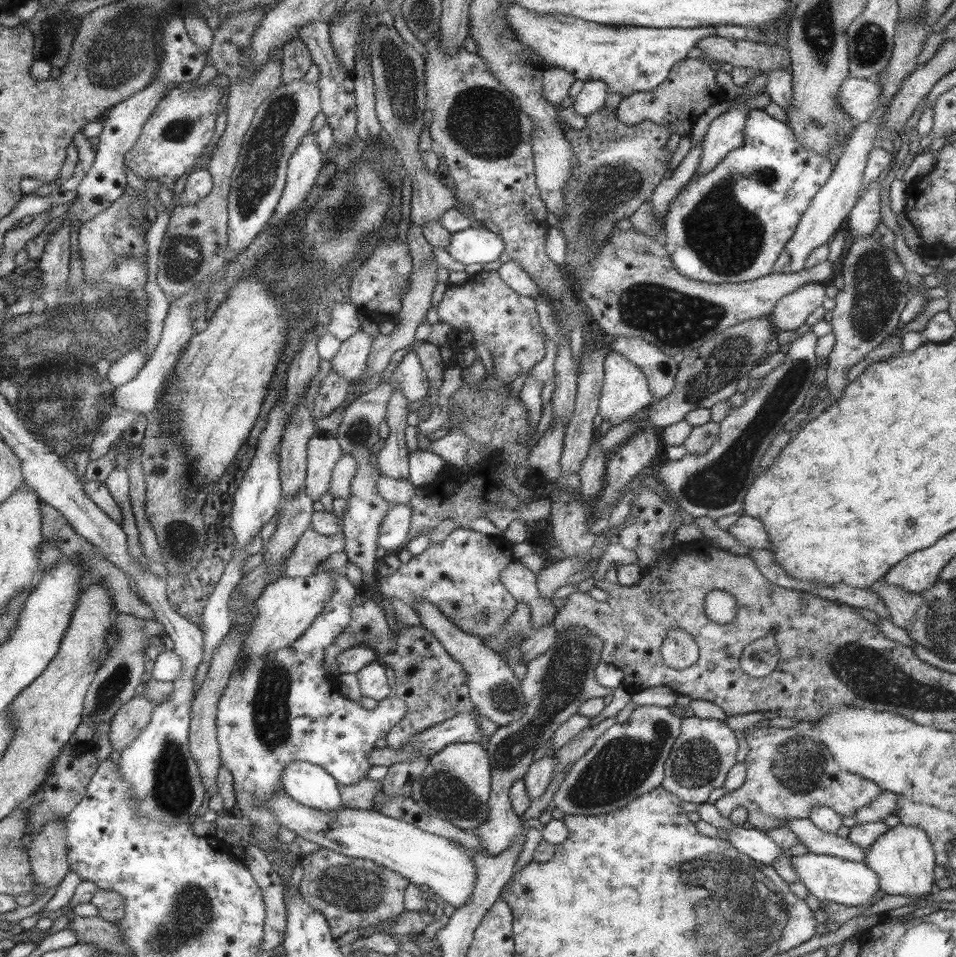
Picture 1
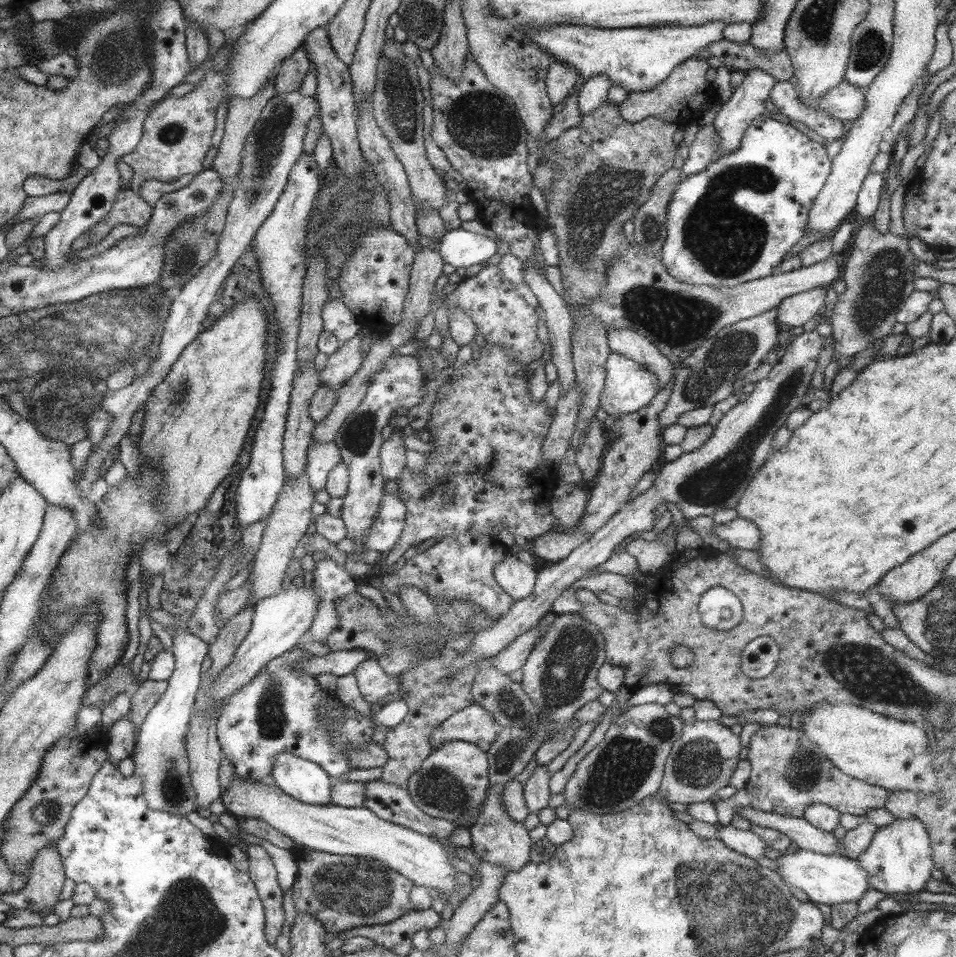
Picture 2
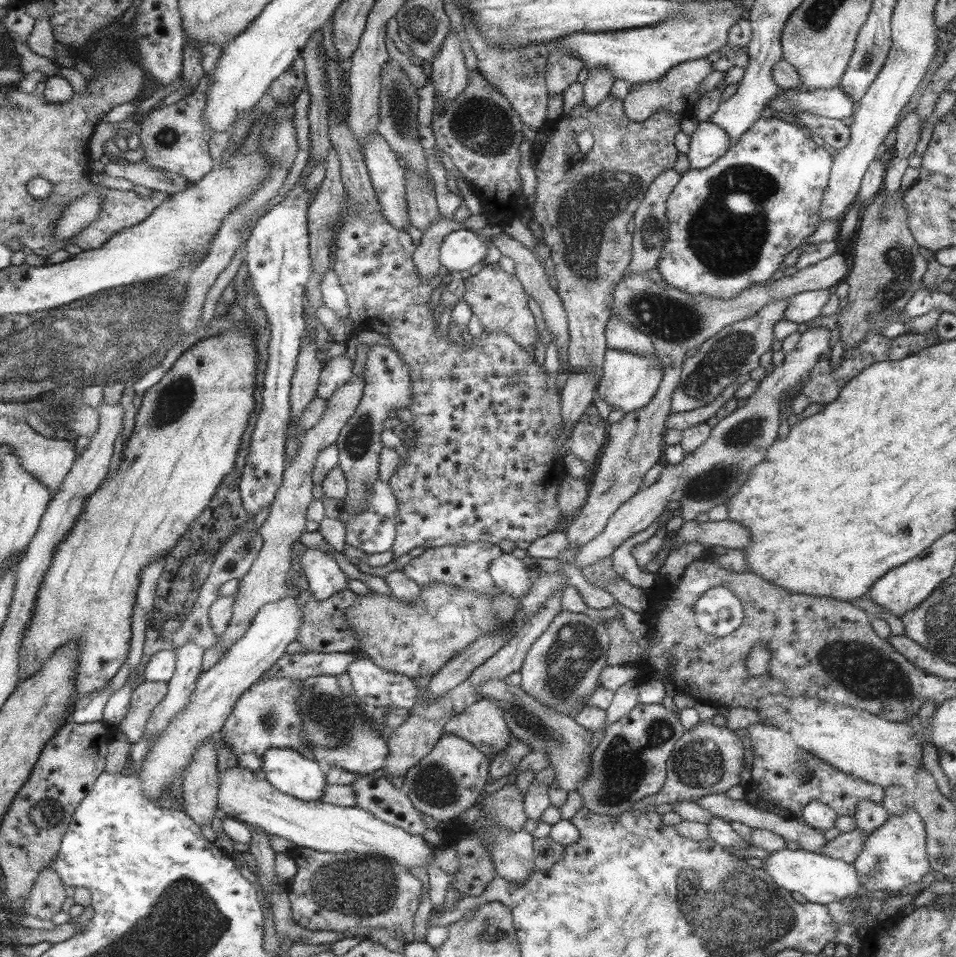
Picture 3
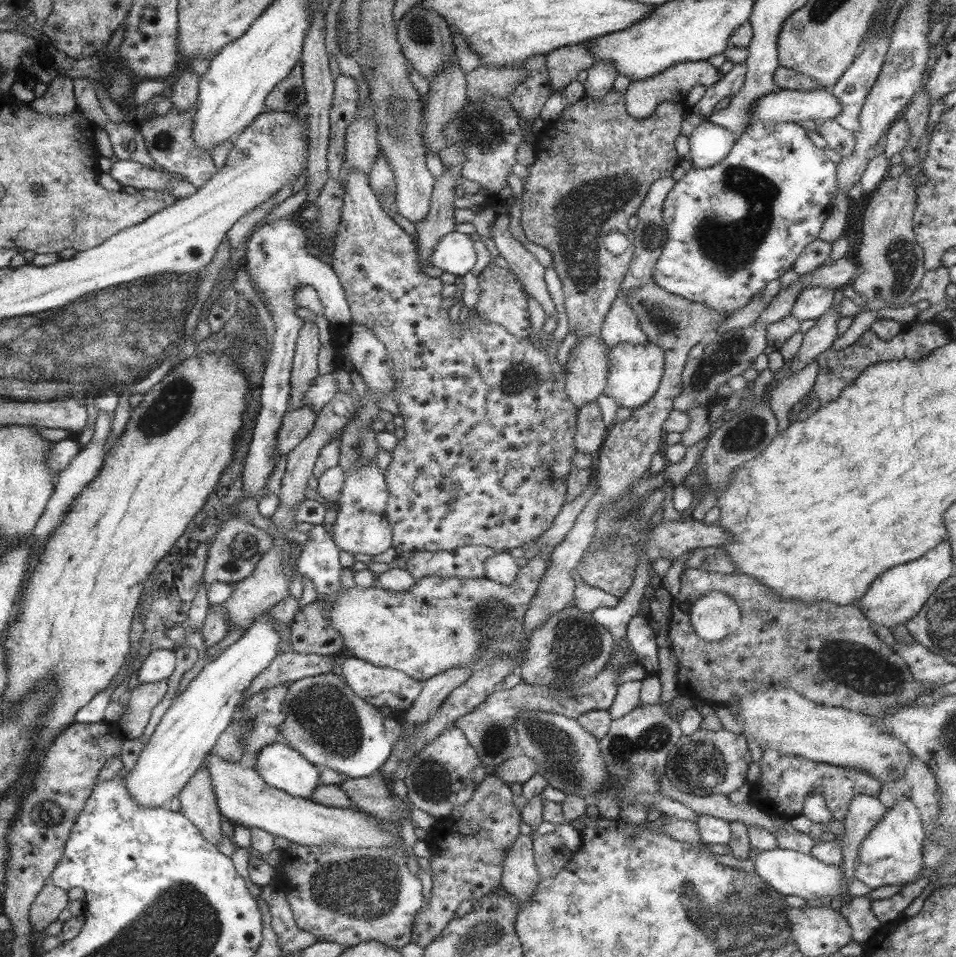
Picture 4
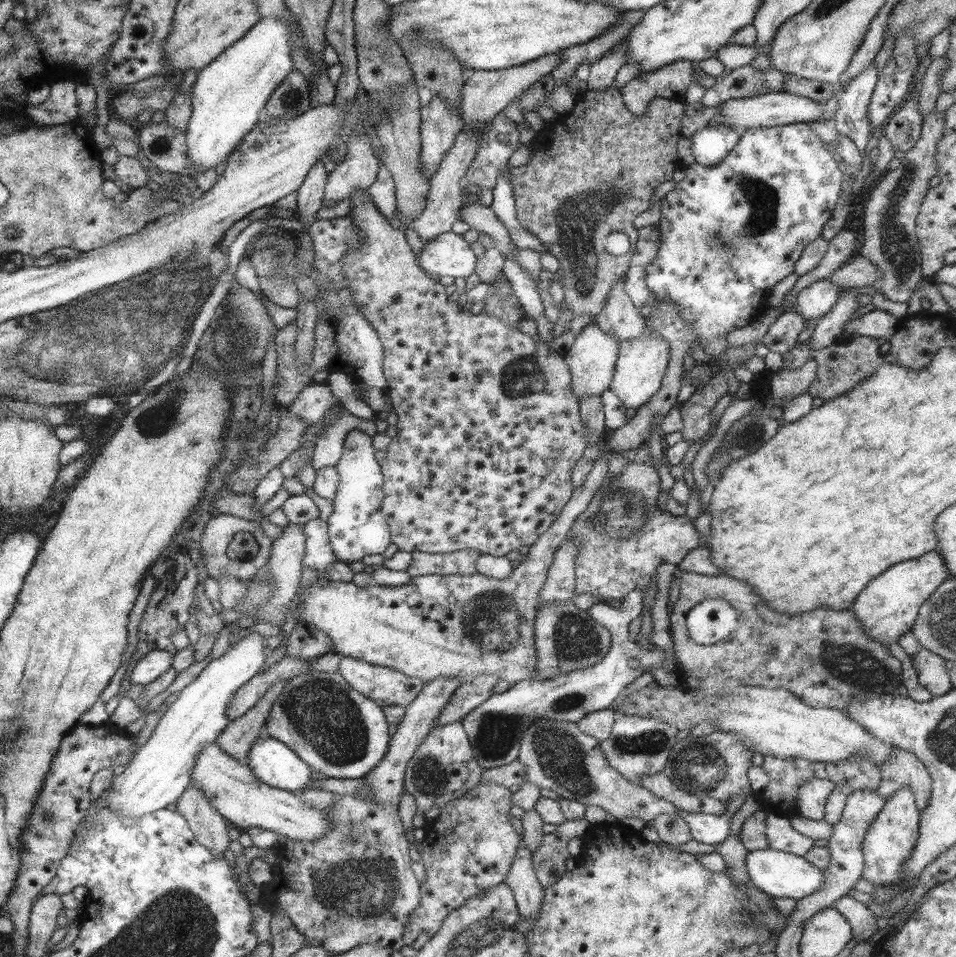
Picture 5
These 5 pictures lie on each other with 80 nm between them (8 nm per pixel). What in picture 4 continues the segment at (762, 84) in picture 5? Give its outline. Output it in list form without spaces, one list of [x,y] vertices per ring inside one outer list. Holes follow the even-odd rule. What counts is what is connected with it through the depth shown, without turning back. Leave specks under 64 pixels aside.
[[[733,65],[733,68],[723,78],[719,78],[715,84],[706,87],[701,99],[691,107],[692,112],[709,116],[714,104],[717,104],[719,100],[723,100],[726,96],[733,97],[741,90],[745,74],[746,68],[743,65]]]

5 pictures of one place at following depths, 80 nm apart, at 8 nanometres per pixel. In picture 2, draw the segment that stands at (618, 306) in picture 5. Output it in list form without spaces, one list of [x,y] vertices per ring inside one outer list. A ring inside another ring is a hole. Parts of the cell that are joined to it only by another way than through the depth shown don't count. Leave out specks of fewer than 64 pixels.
[[[626,328],[607,330],[607,341],[611,352],[625,355],[625,358],[641,363],[649,372],[656,374],[660,387],[673,378],[675,367],[671,361],[650,339],[637,331]]]

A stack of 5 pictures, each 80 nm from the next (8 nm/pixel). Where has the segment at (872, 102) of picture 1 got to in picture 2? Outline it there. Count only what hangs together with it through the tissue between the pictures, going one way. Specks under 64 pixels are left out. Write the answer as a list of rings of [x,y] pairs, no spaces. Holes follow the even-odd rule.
[[[843,80],[823,94],[818,102],[818,108],[824,114],[840,120],[843,126],[848,128],[863,113],[864,90]]]

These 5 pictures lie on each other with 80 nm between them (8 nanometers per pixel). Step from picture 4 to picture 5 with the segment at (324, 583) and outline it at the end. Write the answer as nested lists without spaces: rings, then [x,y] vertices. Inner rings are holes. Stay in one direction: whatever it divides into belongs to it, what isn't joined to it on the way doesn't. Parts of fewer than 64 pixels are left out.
[[[318,517],[304,524],[305,553],[302,558],[302,566],[315,568],[319,579],[324,578],[324,570],[328,570],[336,560],[329,546],[326,522]]]

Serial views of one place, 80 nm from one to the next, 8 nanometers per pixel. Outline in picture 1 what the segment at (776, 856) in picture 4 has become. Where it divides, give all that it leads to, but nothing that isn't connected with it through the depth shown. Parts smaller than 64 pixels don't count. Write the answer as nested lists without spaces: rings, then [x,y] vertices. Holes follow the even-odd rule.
[[[807,851],[803,855],[791,857],[790,863],[797,874],[798,882],[803,883],[807,892],[819,902],[835,902],[849,907],[859,906],[880,891],[877,875],[861,861],[850,861]]]

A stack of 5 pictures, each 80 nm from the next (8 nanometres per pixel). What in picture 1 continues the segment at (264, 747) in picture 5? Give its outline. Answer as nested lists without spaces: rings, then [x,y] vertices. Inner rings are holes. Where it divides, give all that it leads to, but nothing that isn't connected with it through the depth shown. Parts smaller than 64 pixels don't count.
[[[305,761],[284,764],[280,774],[281,790],[303,806],[334,811],[341,806],[339,785],[323,767]]]

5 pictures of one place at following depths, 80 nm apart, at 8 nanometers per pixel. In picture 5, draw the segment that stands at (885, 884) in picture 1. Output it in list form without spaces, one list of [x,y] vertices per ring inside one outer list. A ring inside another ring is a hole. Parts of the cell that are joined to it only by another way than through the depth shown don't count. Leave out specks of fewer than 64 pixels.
[[[909,787],[897,789],[884,801],[883,808],[875,815],[874,821],[864,834],[862,842],[863,879],[877,886],[892,881],[900,873],[919,838],[917,820],[920,820],[920,816],[915,808],[915,796]]]

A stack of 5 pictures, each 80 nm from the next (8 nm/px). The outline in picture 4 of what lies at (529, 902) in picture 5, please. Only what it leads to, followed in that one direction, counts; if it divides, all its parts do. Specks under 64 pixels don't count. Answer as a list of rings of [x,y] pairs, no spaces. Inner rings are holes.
[[[521,835],[517,837],[516,842],[507,849],[500,886],[503,886],[508,894],[514,896],[517,902],[526,902],[526,900],[530,900],[539,882],[540,878],[534,865],[531,837],[530,835]]]

